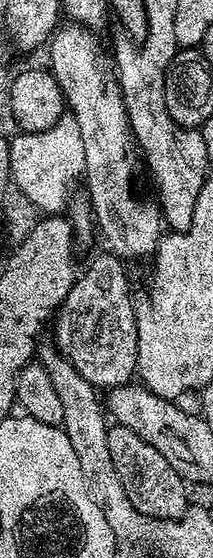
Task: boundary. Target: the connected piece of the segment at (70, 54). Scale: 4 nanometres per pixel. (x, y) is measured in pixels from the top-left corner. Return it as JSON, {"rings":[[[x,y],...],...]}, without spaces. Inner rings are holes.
{"rings":[[[71,21],[57,26],[51,39],[46,44],[48,63],[52,75],[58,81],[66,100],[67,110],[78,121],[78,129],[82,129],[82,149],[86,153],[86,165],[82,176],[83,186],[86,188],[88,200],[92,202],[92,215],[96,218],[99,234],[109,243],[111,254],[119,255],[125,261],[144,259],[155,256],[156,246],[162,238],[162,216],[159,206],[155,202],[147,203],[140,199],[136,192],[136,163],[138,167],[138,151],[134,146],[132,126],[128,123],[128,114],[124,98],[120,92],[113,68],[104,60],[100,52],[97,32],[81,27]]]}

